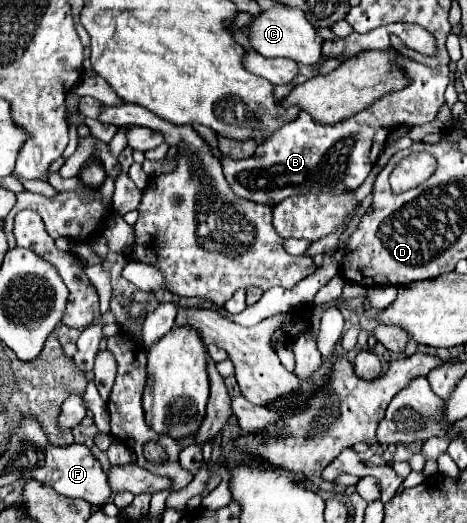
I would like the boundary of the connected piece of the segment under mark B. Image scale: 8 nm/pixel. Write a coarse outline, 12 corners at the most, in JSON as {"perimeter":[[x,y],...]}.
{"perimeter":[[405,56],[411,84],[333,126],[307,112],[223,156],[241,198],[359,188],[395,126],[445,104],[447,66]]}

